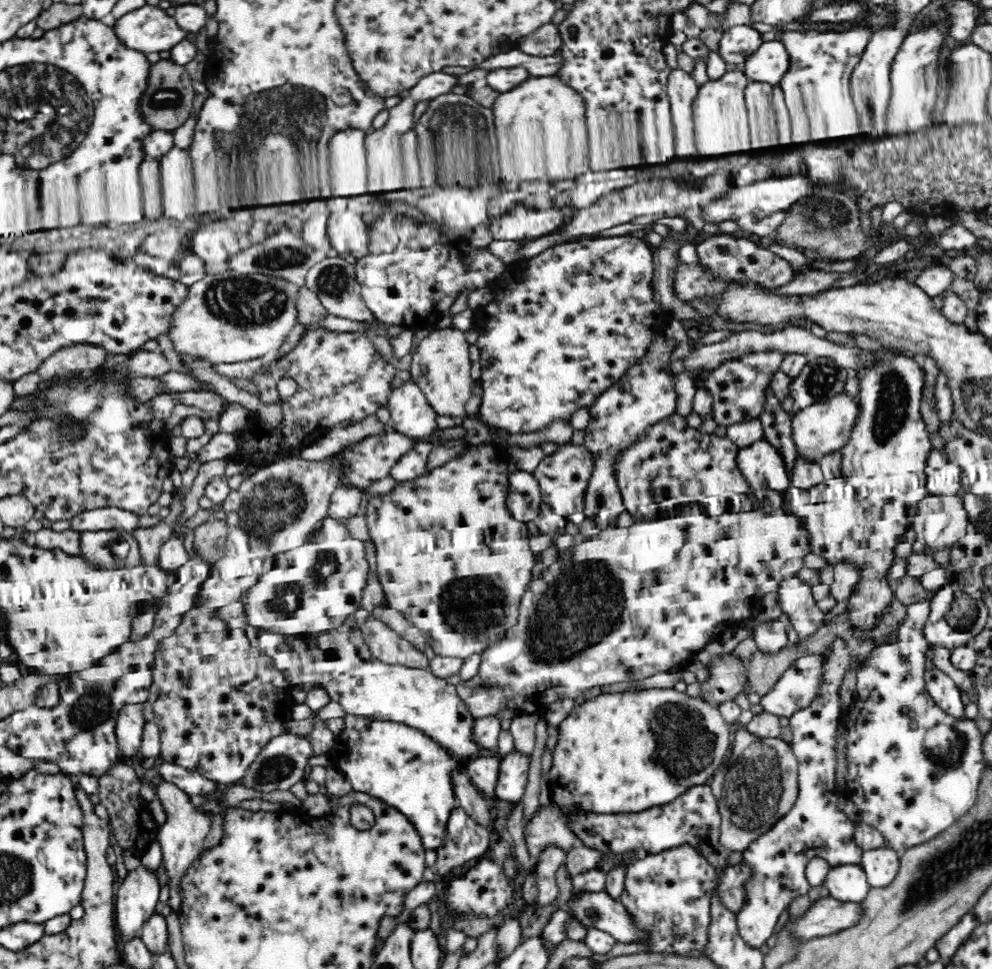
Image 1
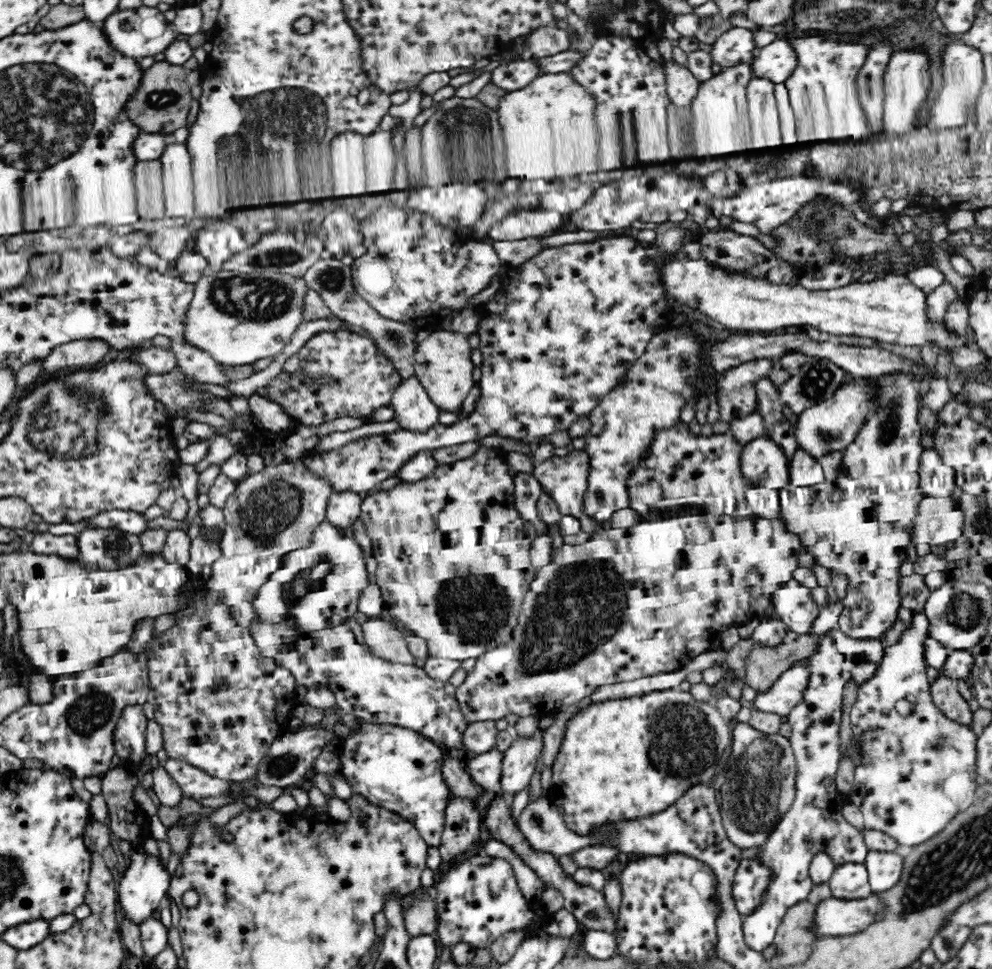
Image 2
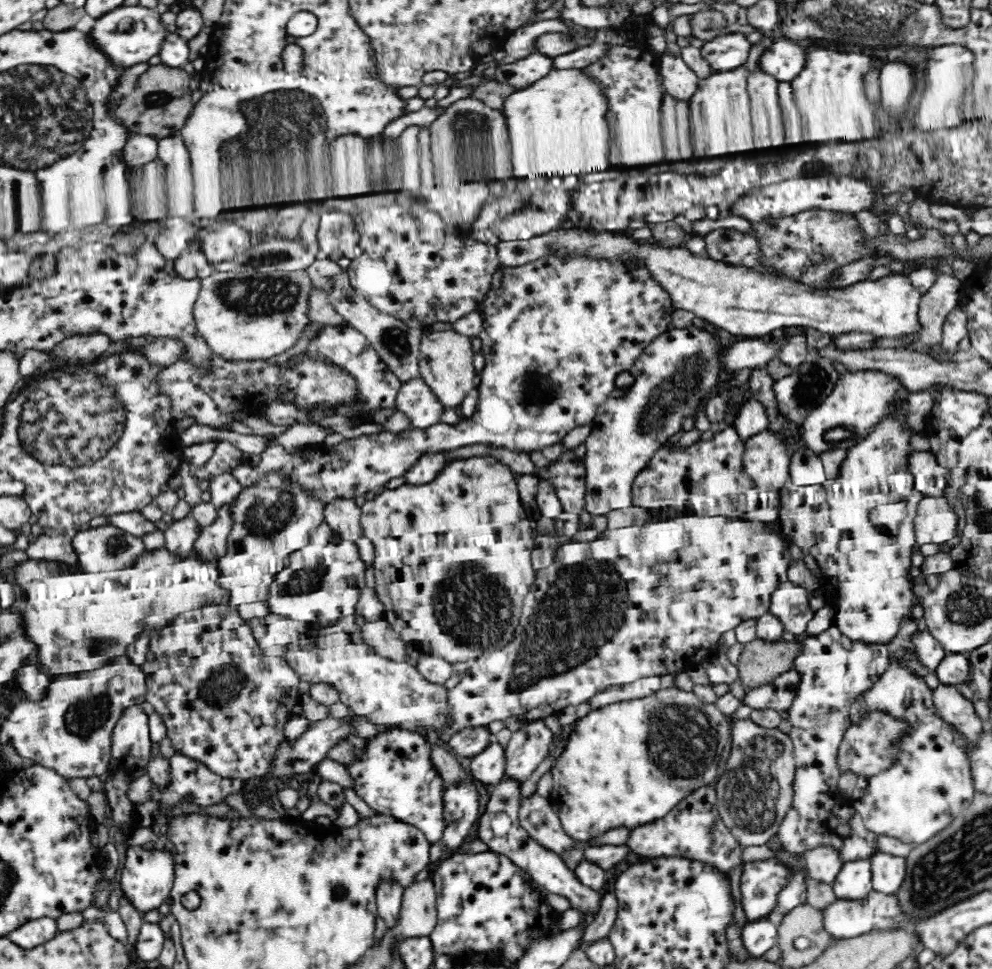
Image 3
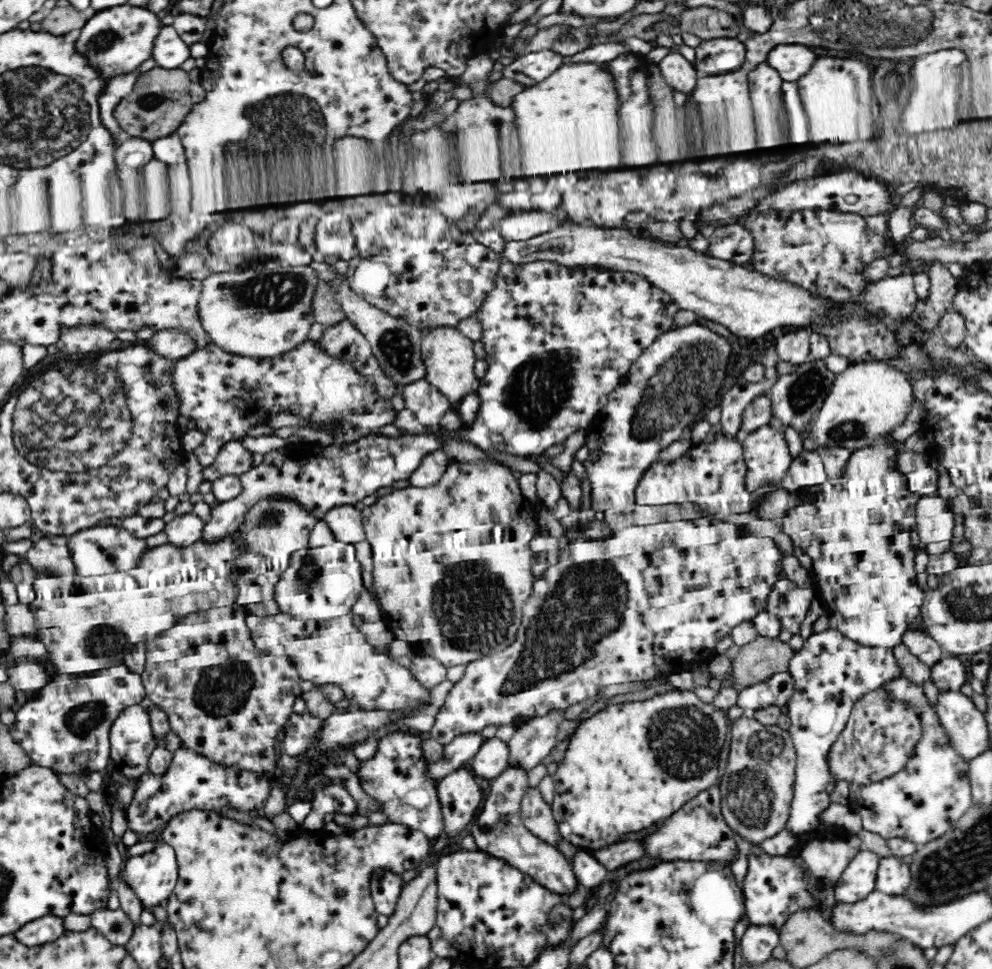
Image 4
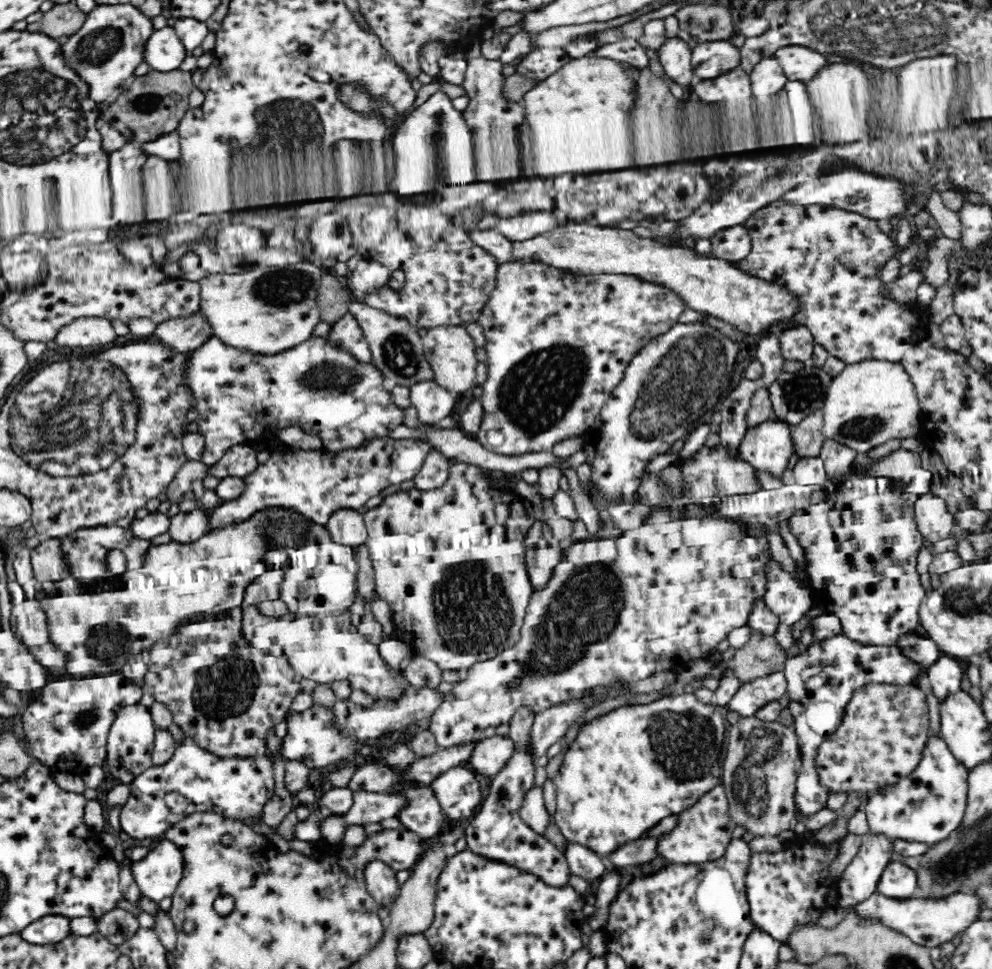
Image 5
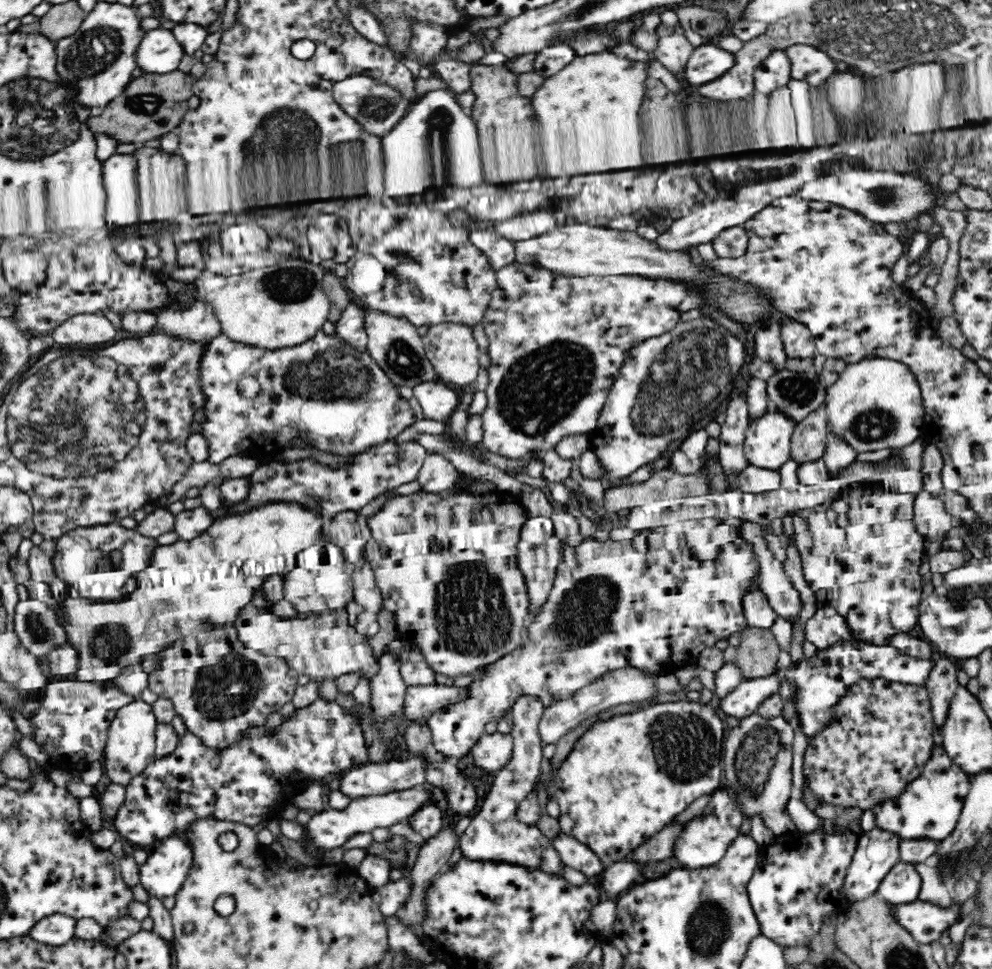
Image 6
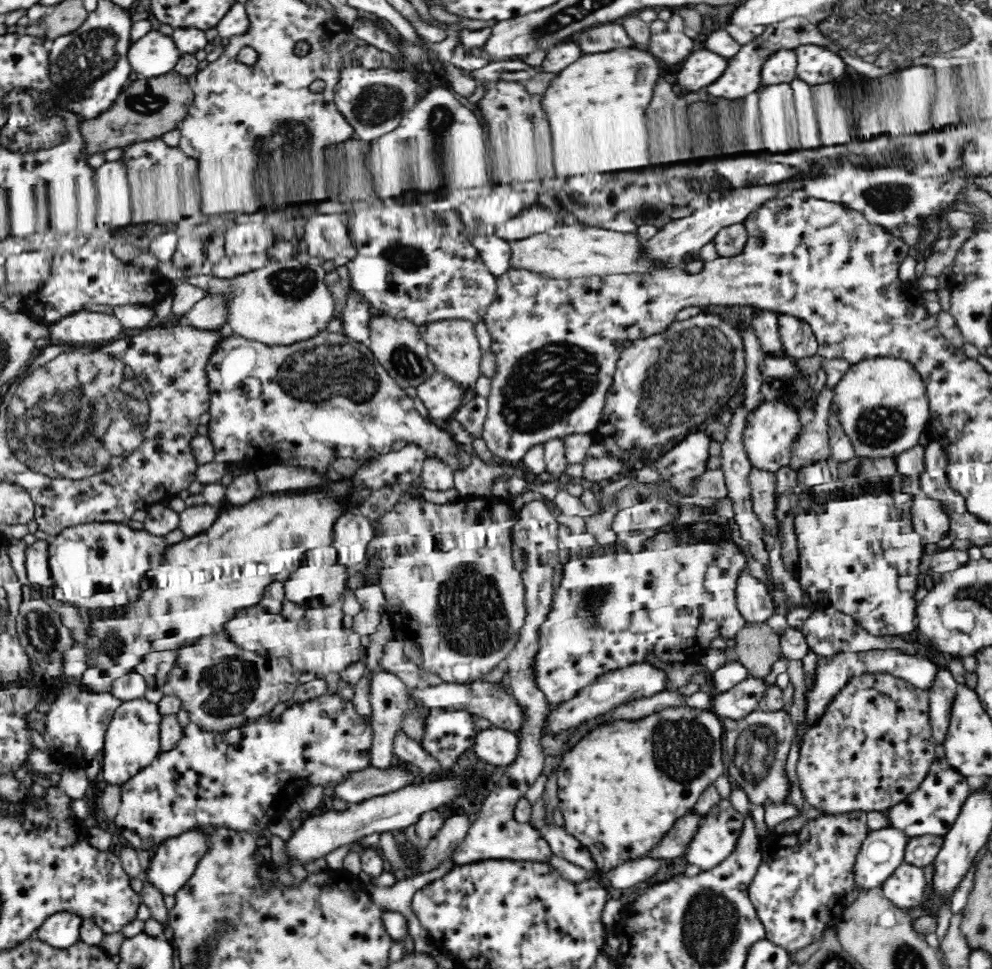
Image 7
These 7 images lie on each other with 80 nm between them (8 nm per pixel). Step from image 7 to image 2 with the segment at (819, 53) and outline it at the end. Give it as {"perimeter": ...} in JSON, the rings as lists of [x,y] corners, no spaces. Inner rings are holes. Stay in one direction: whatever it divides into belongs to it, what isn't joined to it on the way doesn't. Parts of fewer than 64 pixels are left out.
{"perimeter":[[[776,39],[760,48],[751,62],[754,76],[772,79],[777,85],[788,80],[798,68],[798,53],[790,41]]]}

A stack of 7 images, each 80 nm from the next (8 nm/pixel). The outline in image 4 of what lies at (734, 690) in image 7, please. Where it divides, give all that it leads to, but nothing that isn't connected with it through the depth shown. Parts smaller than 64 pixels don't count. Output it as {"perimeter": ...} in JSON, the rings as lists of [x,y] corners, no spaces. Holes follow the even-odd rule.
{"perimeter":[[[788,671],[771,674],[766,680],[761,680],[747,687],[739,687],[736,699],[736,706],[742,708],[746,715],[761,710],[770,705],[784,706],[791,695],[791,678]]]}

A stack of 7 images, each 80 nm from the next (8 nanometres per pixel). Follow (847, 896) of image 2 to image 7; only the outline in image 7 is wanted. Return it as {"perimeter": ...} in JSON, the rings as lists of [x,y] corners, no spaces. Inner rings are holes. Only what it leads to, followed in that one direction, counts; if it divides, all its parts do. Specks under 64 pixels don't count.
{"perimeter":[[[892,826],[870,831],[854,866],[856,883],[862,890],[881,886],[898,866],[905,863],[910,839],[906,831]]]}

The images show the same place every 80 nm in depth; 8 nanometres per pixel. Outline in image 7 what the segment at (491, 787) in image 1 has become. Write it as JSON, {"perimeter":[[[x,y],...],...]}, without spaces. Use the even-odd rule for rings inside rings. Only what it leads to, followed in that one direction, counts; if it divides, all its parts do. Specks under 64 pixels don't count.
{"perimeter":[[[492,725],[476,733],[473,750],[480,760],[506,768],[514,764],[520,754],[520,738],[513,732]]]}

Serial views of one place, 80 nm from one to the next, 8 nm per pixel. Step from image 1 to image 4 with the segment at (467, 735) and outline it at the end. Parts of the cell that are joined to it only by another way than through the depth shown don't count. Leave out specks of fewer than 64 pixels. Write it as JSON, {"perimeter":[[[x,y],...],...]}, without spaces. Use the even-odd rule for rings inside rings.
{"perimeter":[[[246,608],[245,622],[249,630],[250,639],[254,645],[273,656],[286,656],[298,671],[301,680],[311,680],[316,686],[332,683],[344,689],[345,699],[352,705],[360,705],[362,709],[404,709],[409,718],[416,707],[422,703],[430,704],[430,691],[424,688],[415,678],[411,677],[408,667],[400,665],[398,661],[380,653],[376,646],[369,644],[365,636],[353,623],[353,615],[346,614],[327,621],[313,623],[312,620],[296,619],[292,615],[278,614],[278,616],[256,616]]]}

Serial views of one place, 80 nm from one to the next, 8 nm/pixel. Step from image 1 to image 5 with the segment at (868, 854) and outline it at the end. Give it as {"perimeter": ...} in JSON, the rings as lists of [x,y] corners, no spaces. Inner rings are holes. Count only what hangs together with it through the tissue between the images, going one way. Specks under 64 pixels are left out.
{"perimeter":[[[892,862],[882,874],[877,892],[886,898],[908,900],[918,893],[918,873],[900,862]]]}

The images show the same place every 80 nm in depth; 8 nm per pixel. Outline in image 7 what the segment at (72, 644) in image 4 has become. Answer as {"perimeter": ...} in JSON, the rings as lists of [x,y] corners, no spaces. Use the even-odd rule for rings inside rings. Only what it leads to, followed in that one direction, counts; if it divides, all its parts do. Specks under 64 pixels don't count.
{"perimeter":[[[342,476],[336,480],[328,477],[328,480],[324,481],[321,485],[318,485],[317,487],[314,487],[314,485],[312,485],[311,487],[308,487],[306,490],[300,489],[299,491],[296,491],[296,492],[274,492],[274,494],[266,494],[266,493],[259,494],[256,498],[254,498],[254,500],[251,500],[248,504],[233,506],[227,512],[223,512],[222,514],[220,514],[218,516],[218,518],[216,519],[216,522],[214,524],[212,524],[212,526],[210,528],[208,528],[208,530],[206,530],[206,532],[197,534],[196,536],[187,537],[186,539],[182,540],[182,542],[178,542],[178,544],[170,545],[169,548],[166,548],[166,553],[164,556],[164,562],[162,562],[162,566],[158,566],[158,568],[154,568],[154,570],[150,570],[149,578],[153,578],[154,587],[152,588],[152,590],[146,592],[146,596],[142,596],[142,600],[138,600],[138,604],[136,604],[136,606],[134,606],[134,612],[130,612],[130,614],[128,614],[128,616],[124,616],[124,614],[122,614],[118,617],[111,617],[110,619],[105,619],[104,621],[102,621],[102,619],[100,619],[100,617],[98,617],[98,614],[101,614],[101,616],[102,616],[102,613],[96,613],[96,611],[81,611],[84,619],[85,620],[88,619],[88,621],[90,623],[90,628],[89,628],[90,638],[88,640],[86,640],[86,642],[84,642],[84,644],[85,644],[85,648],[89,649],[89,658],[91,659],[90,660],[90,668],[88,668],[88,670],[86,670],[86,672],[84,672],[84,674],[82,674],[81,685],[83,685],[85,687],[85,689],[88,692],[91,692],[92,694],[106,694],[108,692],[111,692],[113,682],[122,676],[126,676],[126,674],[128,674],[128,672],[132,672],[133,668],[139,662],[142,662],[143,657],[146,656],[146,654],[149,654],[149,653],[152,653],[155,651],[162,652],[162,651],[166,651],[166,650],[176,650],[176,649],[184,648],[184,646],[186,646],[188,643],[196,642],[196,640],[200,639],[202,636],[208,636],[210,634],[214,634],[214,632],[221,632],[224,624],[226,624],[226,622],[229,622],[230,620],[232,620],[232,618],[240,610],[246,609],[249,607],[254,607],[255,605],[259,605],[258,602],[261,602],[265,598],[264,594],[265,594],[266,590],[268,590],[268,588],[270,588],[270,586],[274,585],[275,583],[281,583],[282,585],[284,585],[290,579],[292,572],[296,572],[296,570],[298,570],[298,567],[301,566],[303,555],[306,554],[306,552],[309,552],[310,550],[314,550],[314,548],[320,548],[320,546],[331,546],[334,543],[334,524],[337,524],[338,518],[342,518],[342,516],[346,515],[346,512],[351,512],[351,511],[352,511],[352,513],[357,512],[358,508],[361,505],[360,501],[356,501],[355,505],[352,505],[352,501],[350,501],[350,500],[352,500],[352,498],[354,498],[354,492],[360,492],[360,489],[358,489],[358,485],[356,485],[356,479],[352,479],[352,477]]]}

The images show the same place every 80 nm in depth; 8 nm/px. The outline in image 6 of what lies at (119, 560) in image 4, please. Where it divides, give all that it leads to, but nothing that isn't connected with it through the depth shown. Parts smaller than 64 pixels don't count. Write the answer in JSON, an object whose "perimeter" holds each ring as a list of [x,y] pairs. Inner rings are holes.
{"perimeter":[[[119,523],[97,524],[70,529],[55,539],[53,569],[62,580],[57,595],[63,599],[89,599],[96,603],[116,605],[138,590],[138,572],[146,570],[152,562],[160,543],[139,533],[136,528],[128,529]],[[120,550],[120,564],[114,566],[110,554]]]}

